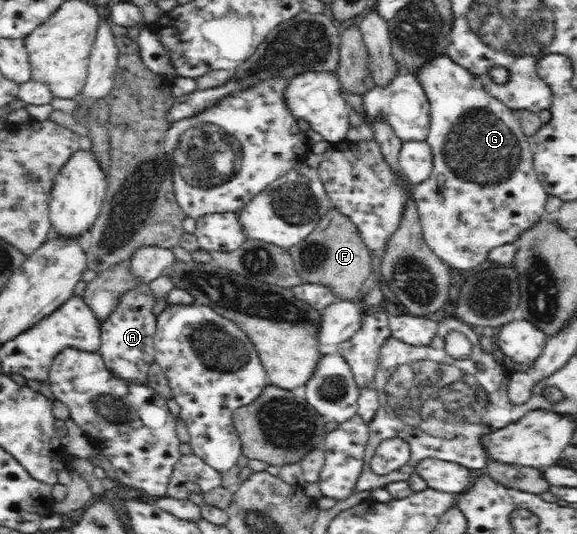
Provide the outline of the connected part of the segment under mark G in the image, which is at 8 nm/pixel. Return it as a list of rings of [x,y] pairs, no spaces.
[[[449,55],[432,60],[418,77],[431,104],[427,143],[433,152],[434,170],[427,181],[414,186],[423,235],[431,251],[454,270],[468,272],[482,266],[492,249],[515,242],[518,234],[547,215],[547,189],[534,168],[533,152],[513,111],[486,92],[470,71],[456,64]]]

